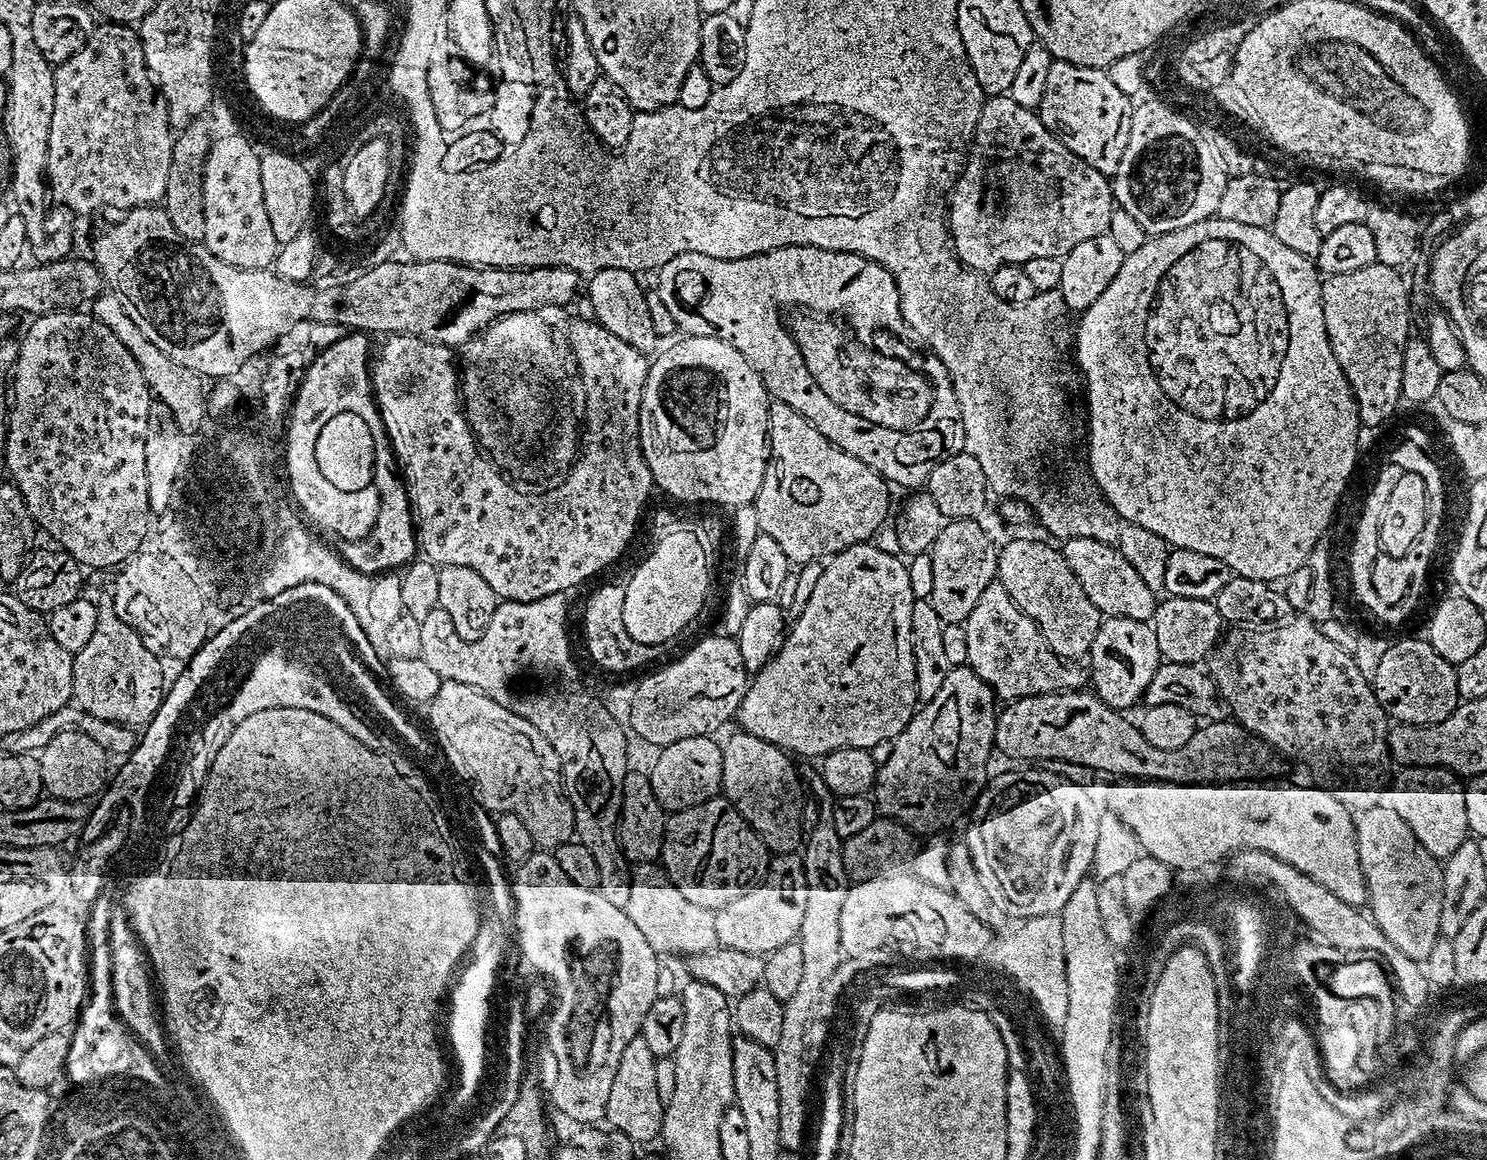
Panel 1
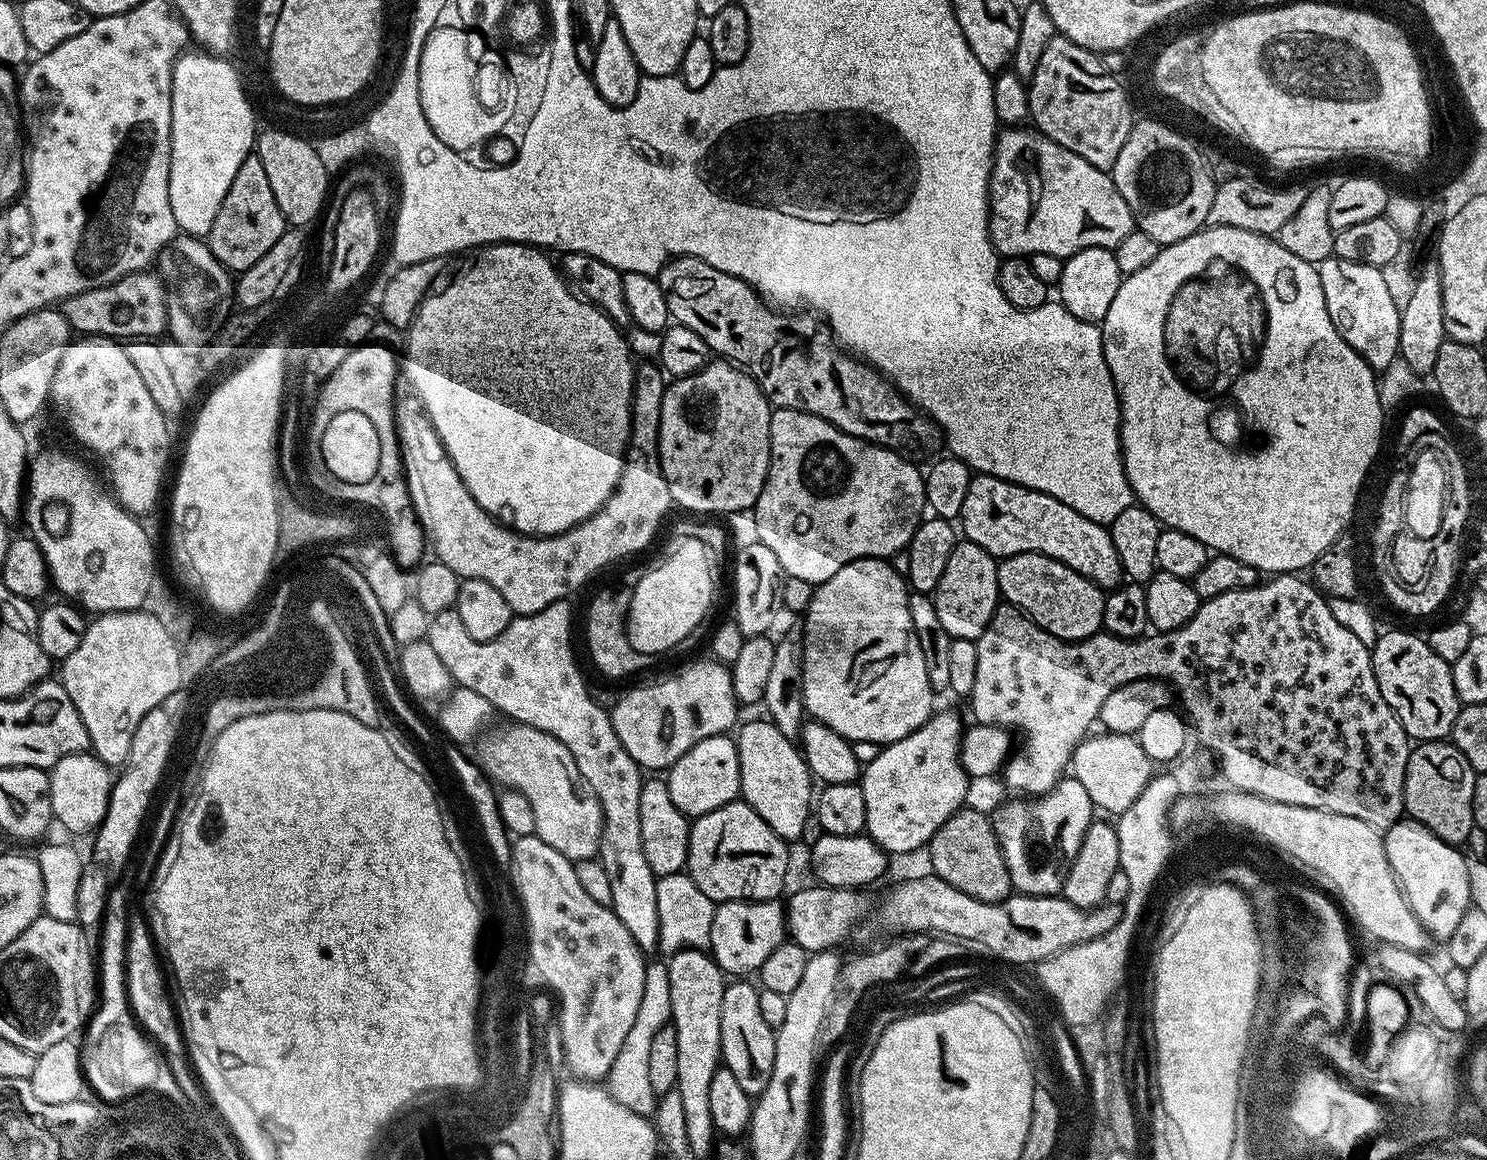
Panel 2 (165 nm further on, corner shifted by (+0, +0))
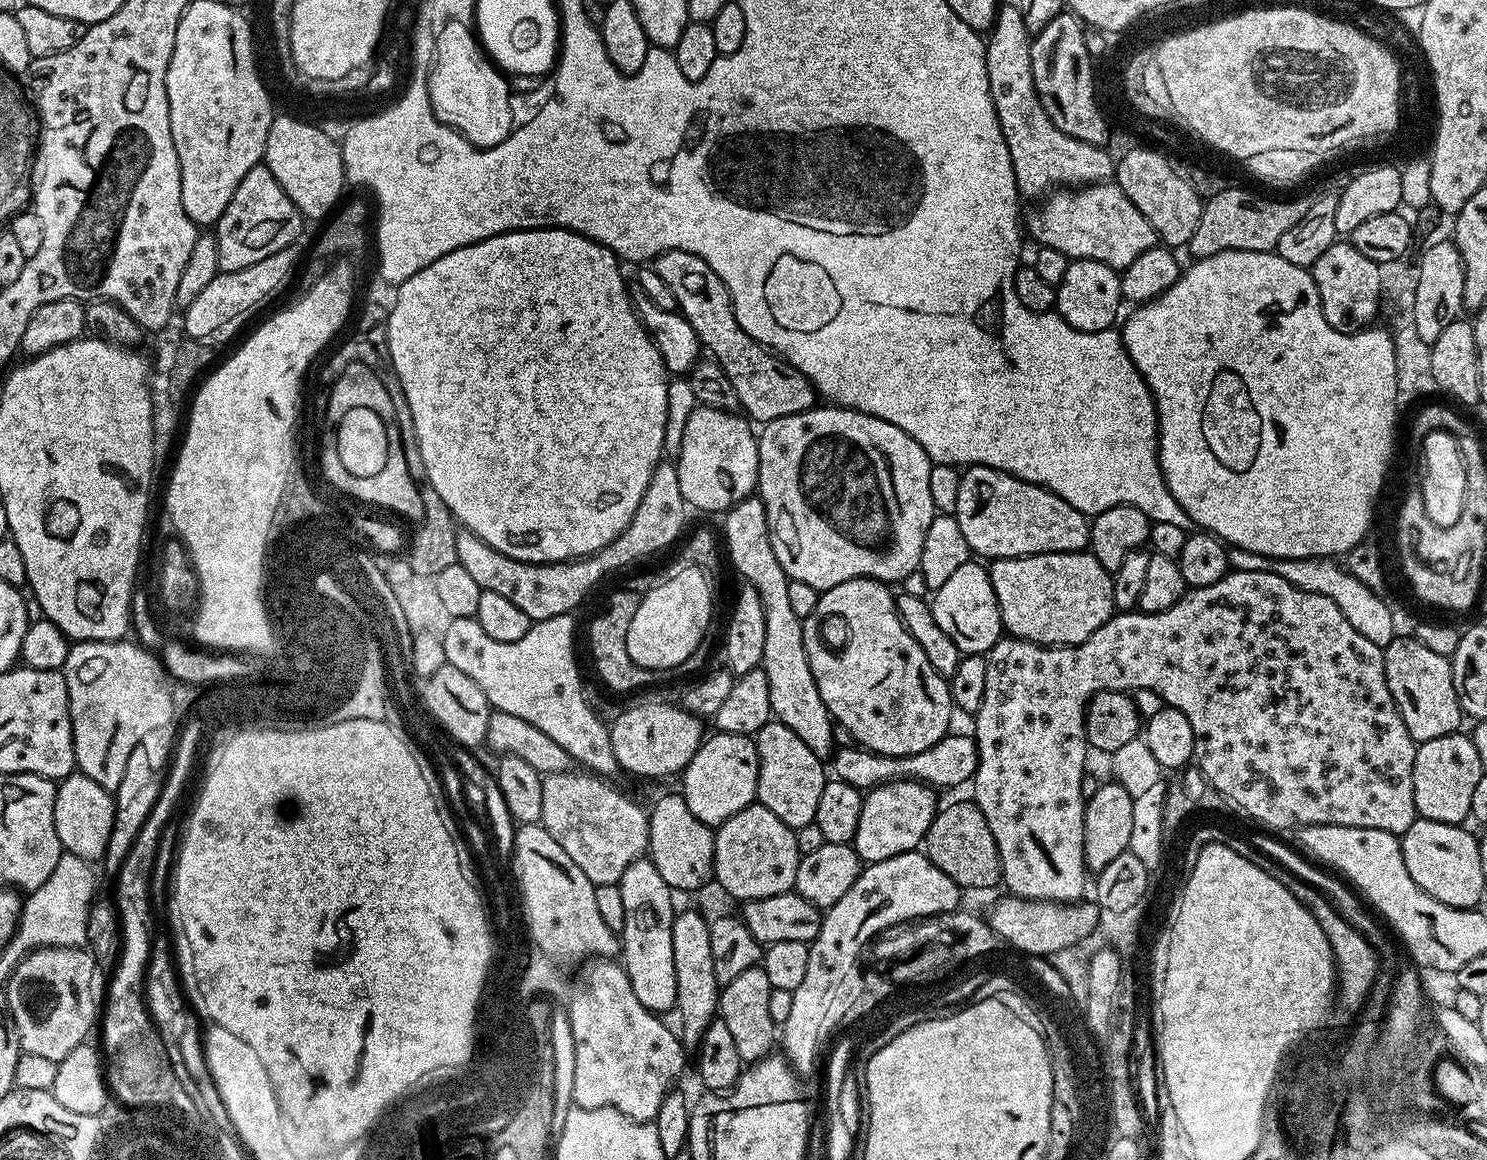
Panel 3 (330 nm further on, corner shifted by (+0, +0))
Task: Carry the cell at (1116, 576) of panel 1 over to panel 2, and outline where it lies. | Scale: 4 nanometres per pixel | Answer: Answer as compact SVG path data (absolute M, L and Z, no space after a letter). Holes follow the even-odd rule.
M976 474L966 490L958 524L963 539L982 546L991 556L1003 558L1037 552L1081 572L1099 588L1111 590L1121 583L1118 550L1114 550L1111 531L1105 525L1090 522L1090 518L1082 518L1078 510L1070 510L1066 502L1058 502L1058 498L1050 494L1011 484L997 476Z

